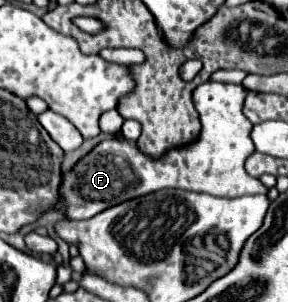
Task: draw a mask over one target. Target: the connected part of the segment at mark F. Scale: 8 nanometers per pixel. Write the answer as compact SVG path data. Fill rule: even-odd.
M204 82L194 92L194 106L200 114L202 130L198 138L190 144L168 150L160 158L152 158L138 148L136 140L128 138L106 138L96 144L86 156L82 156L76 166L62 170L62 182L58 188L60 200L54 210L62 212L66 220L92 218L104 208L116 206L124 200L140 198L162 188L178 188L190 192L204 192L212 196L236 198L246 194L266 194L268 188L246 174L244 162L254 152L250 130L252 124L244 116L242 106L248 90L242 84L224 82Z

